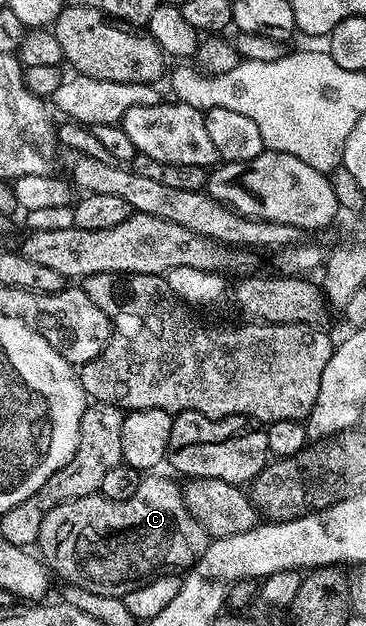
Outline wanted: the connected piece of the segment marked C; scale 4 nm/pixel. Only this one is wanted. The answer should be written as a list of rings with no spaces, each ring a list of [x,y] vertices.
[[[146,476],[141,479],[136,488],[136,492],[132,496],[128,496],[128,500],[108,500],[103,498],[101,493],[92,496],[84,496],[80,500],[72,500],[60,504],[56,508],[52,508],[52,512],[48,512],[48,516],[44,516],[44,524],[40,524],[40,536],[38,537],[36,546],[40,551],[40,558],[53,573],[58,573],[63,578],[63,583],[73,584],[80,587],[81,590],[88,592],[96,592],[100,596],[112,596],[113,598],[124,597],[128,592],[132,592],[136,588],[140,588],[143,580],[149,579],[151,576],[157,576],[163,572],[185,572],[194,565],[196,560],[200,560],[200,556],[206,551],[212,539],[207,534],[199,522],[188,512],[186,502],[182,499],[182,493],[179,487],[174,487],[166,478],[150,478],[154,476]]]

